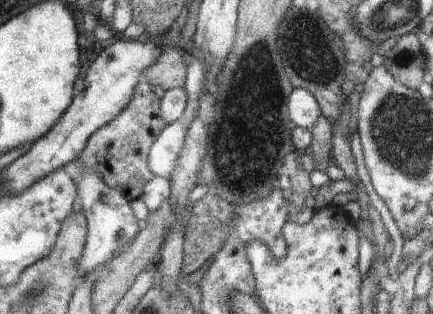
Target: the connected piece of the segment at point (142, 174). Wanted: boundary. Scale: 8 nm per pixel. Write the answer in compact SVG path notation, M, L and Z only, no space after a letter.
M143 76L137 91L134 91L130 106L114 122L94 133L80 158L90 169L98 171L109 187L120 190L129 201L142 198L146 185L154 179L155 175L149 165L150 151L161 138L162 131L169 127L162 113L161 99L156 97L152 86Z

